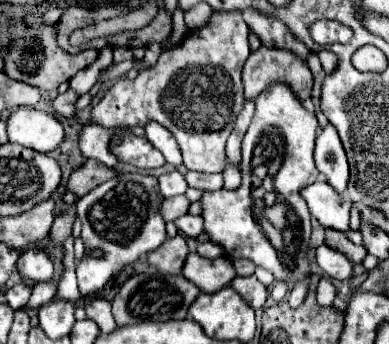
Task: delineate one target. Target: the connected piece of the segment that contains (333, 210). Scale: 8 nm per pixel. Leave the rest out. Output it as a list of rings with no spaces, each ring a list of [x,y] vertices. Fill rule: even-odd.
[[[318,180],[312,186],[306,186],[302,190],[302,196],[312,216],[318,218],[318,222],[324,228],[334,228],[342,232],[350,230],[348,222],[350,222],[352,202],[348,202],[342,194],[338,194],[328,182]]]

